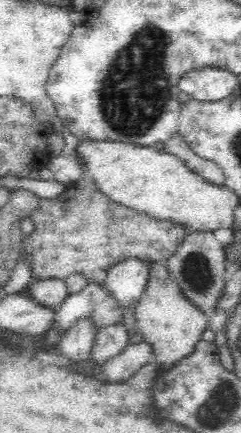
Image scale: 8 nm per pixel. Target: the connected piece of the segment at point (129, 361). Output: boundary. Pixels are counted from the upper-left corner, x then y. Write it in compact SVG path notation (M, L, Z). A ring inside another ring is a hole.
M142 339L139 343L126 344L118 355L108 359L102 367L102 378L108 382L126 381L138 372L145 364L154 360L153 345Z

